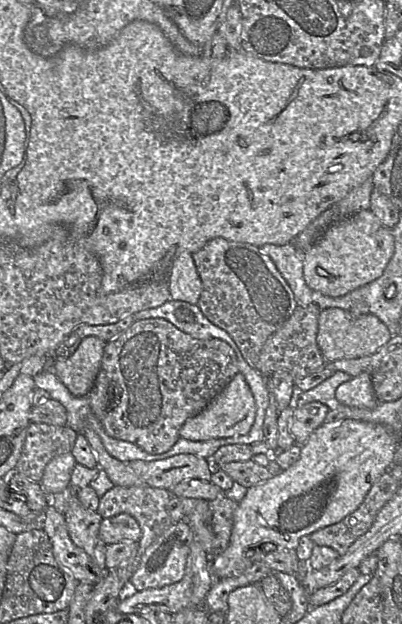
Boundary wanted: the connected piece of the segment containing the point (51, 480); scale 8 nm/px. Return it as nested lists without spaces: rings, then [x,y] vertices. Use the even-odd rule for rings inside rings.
[[[71,451],[54,457],[46,466],[40,483],[50,494],[61,493],[71,485],[71,474],[76,460]]]

